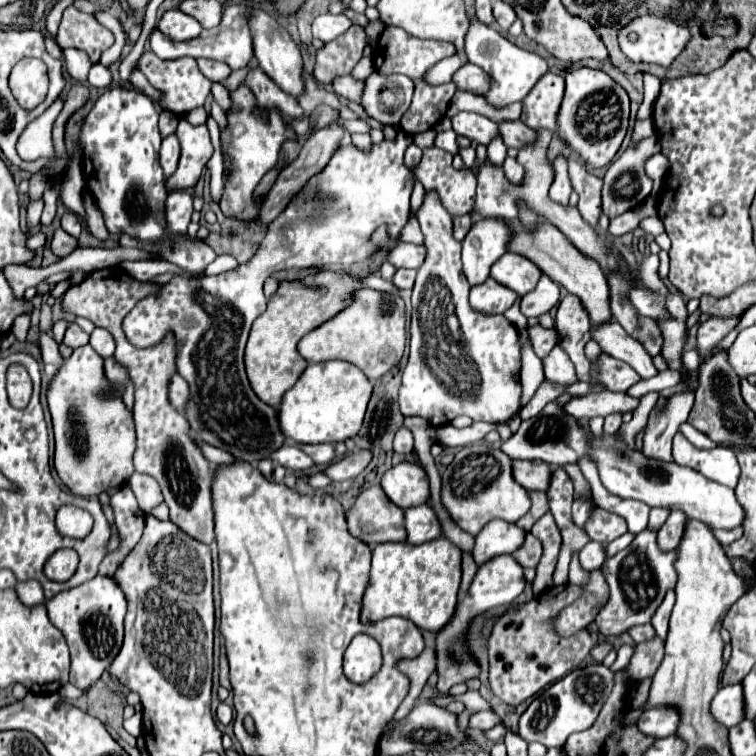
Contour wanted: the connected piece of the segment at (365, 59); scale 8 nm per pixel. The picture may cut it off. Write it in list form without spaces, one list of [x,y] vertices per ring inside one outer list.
[[[365,52],[364,55],[350,73],[356,80],[366,80],[375,70],[373,52]]]

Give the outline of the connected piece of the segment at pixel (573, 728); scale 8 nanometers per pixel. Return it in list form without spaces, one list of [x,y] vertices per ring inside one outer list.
[[[586,664],[572,670],[568,676],[546,688],[534,698],[528,710],[520,716],[518,734],[526,742],[540,742],[546,748],[562,748],[570,734],[582,732],[598,718],[600,708],[614,688],[614,672],[604,664]]]

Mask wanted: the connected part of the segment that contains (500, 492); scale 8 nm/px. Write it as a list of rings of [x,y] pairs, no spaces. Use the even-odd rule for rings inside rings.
[[[464,446],[456,452],[454,462],[442,474],[442,506],[448,512],[450,520],[468,534],[478,534],[486,522],[500,518],[506,522],[518,522],[530,510],[530,498],[526,488],[518,486],[512,478],[510,458],[498,450],[488,446]],[[466,494],[466,496],[456,496]]]

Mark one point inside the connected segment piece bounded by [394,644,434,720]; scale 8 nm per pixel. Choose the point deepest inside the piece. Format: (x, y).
(418, 670)

